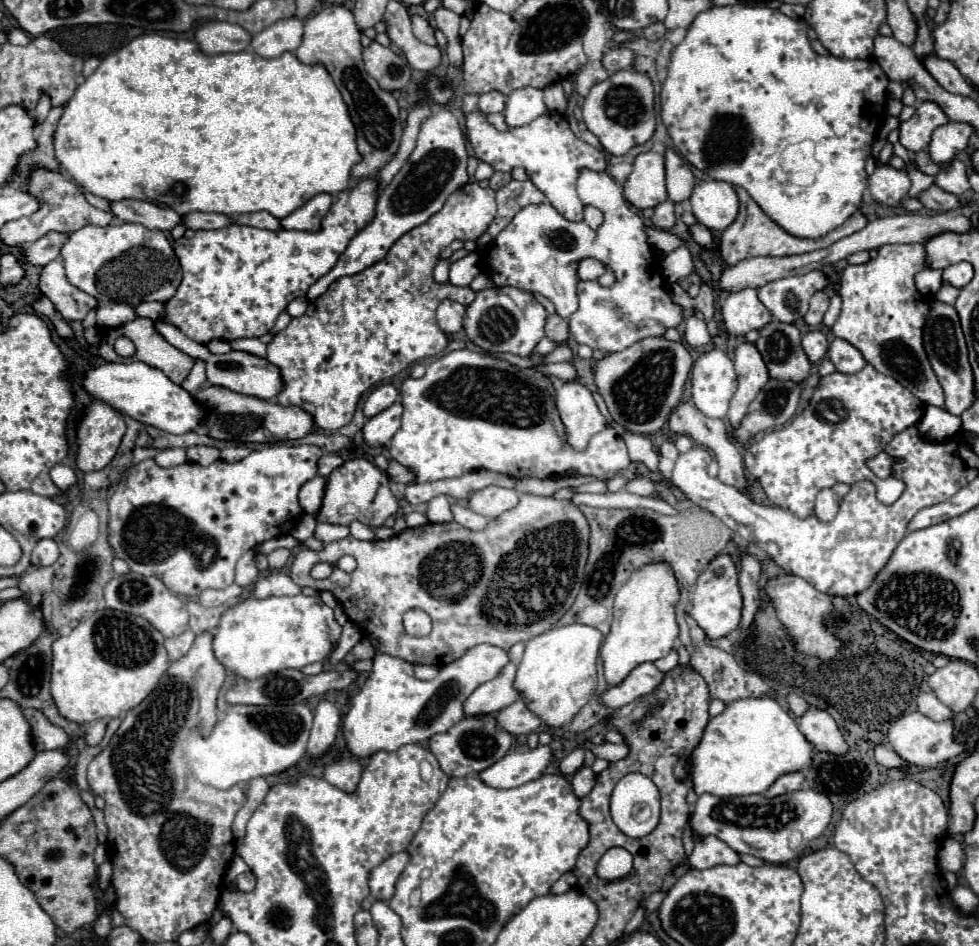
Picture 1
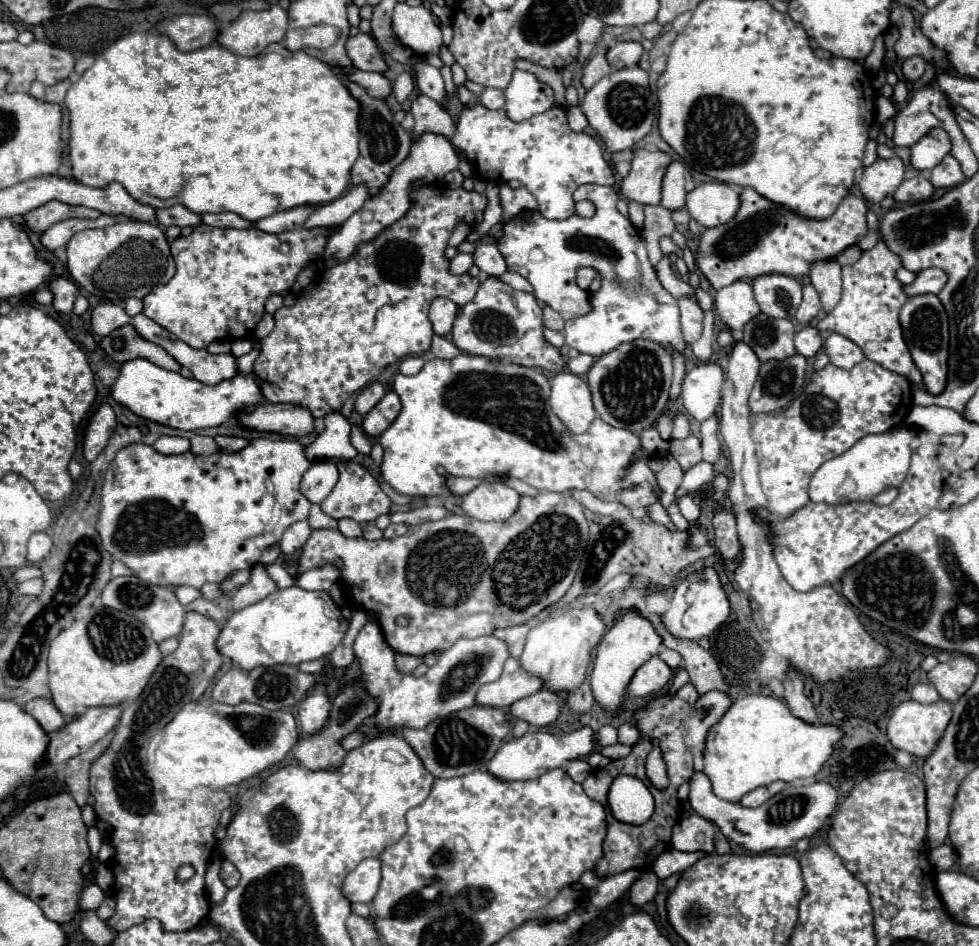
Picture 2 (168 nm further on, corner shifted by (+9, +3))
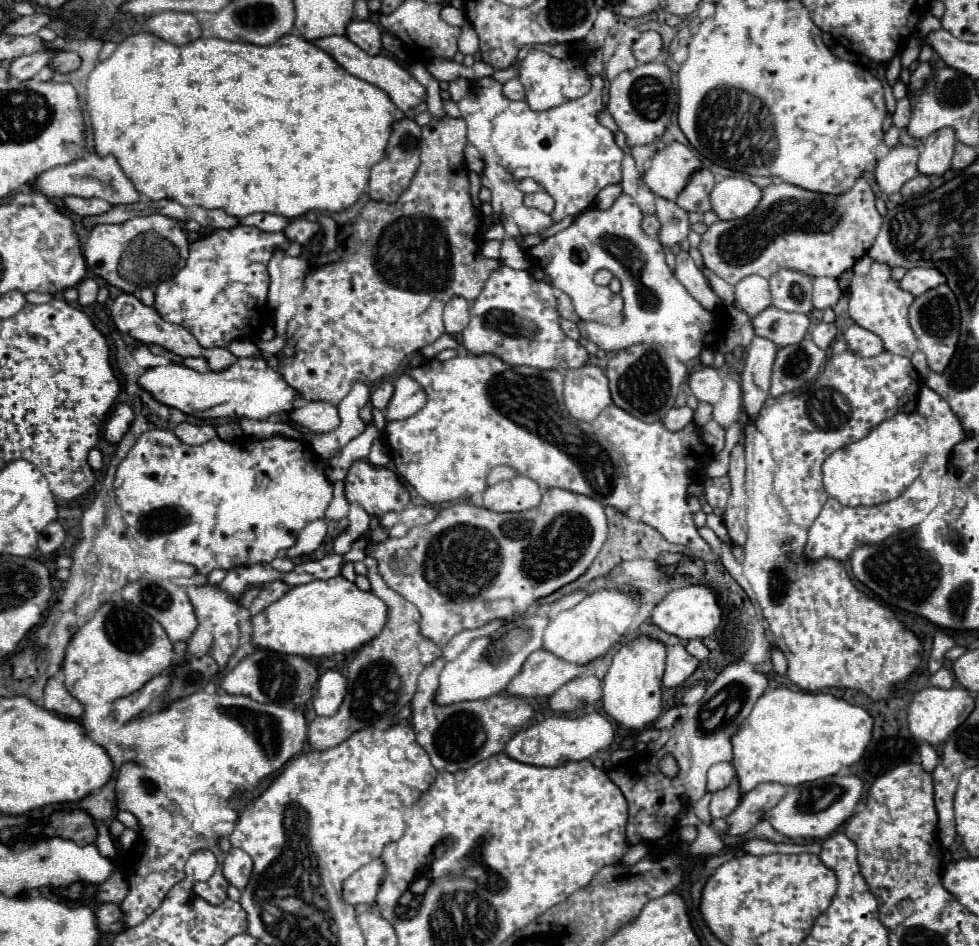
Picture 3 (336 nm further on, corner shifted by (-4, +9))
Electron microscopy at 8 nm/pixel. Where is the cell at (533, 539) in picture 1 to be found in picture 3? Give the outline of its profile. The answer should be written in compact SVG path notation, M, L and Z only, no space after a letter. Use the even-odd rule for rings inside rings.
M548 489L540 507L522 513L496 513L470 503L444 507L432 523L412 527L400 539L370 543L366 553L378 561L380 575L388 587L418 607L422 613L422 635L434 641L438 647L444 647L454 637L456 603L510 599L518 613L524 613L536 599L542 599L566 583L572 583L590 567L606 541L606 525L604 507L598 501L564 489ZM494 541L498 549L494 549ZM406 555L412 559L412 571L410 565L406 565Z

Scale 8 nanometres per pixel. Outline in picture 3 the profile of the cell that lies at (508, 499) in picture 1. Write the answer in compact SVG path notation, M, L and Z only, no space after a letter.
M516 475L514 479L500 481L484 491L484 507L500 513L518 513L538 507L542 489L530 477Z

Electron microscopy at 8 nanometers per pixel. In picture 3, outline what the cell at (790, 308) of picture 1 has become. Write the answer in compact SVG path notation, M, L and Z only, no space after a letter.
M780 269L770 277L772 305L808 315L812 311L812 279L800 271Z

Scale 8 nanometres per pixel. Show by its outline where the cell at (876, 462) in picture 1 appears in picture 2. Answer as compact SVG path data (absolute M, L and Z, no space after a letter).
M897 427L881 435L867 435L843 455L825 461L811 477L809 497L813 503L847 503L871 501L885 487L899 487L909 471L909 459L919 445L919 431Z

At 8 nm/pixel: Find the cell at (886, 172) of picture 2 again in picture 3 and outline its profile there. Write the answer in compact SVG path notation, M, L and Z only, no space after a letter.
M896 145L890 149L890 153L878 161L876 165L876 183L884 195L900 191L900 187L910 181L918 169L918 149L908 145Z

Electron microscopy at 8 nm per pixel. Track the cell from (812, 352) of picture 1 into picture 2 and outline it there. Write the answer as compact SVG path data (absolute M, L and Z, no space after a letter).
M813 325L803 327L803 329L795 335L795 349L797 349L797 353L803 355L803 357L815 357L821 347L823 347L823 339L821 339L819 331L817 331Z

